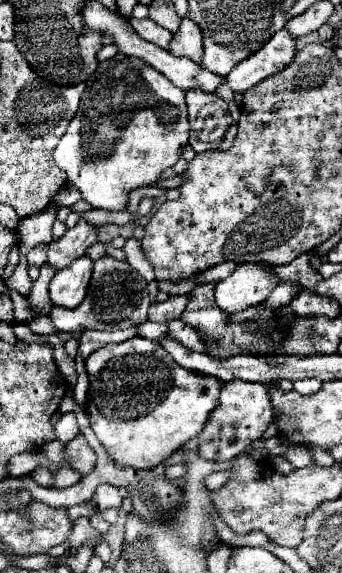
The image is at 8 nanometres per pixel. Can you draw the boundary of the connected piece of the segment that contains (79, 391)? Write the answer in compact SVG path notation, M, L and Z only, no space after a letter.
M80 355L76 357L76 371L78 371L78 383L74 387L74 397L76 397L76 403L80 407L84 407L86 405L86 391L88 391L88 377L86 377L86 369L84 369Z

